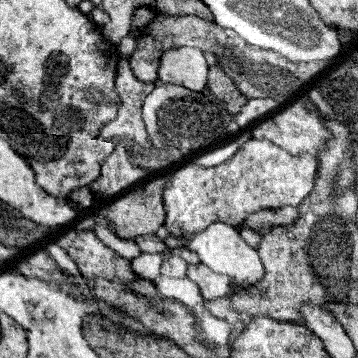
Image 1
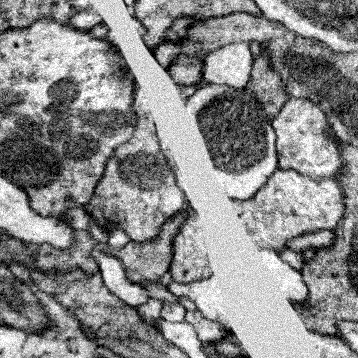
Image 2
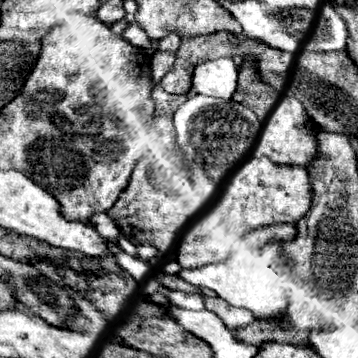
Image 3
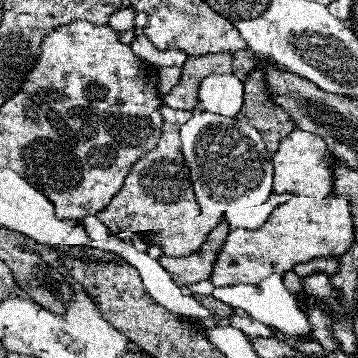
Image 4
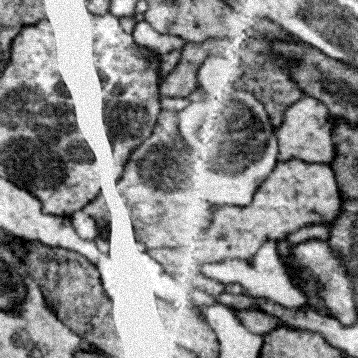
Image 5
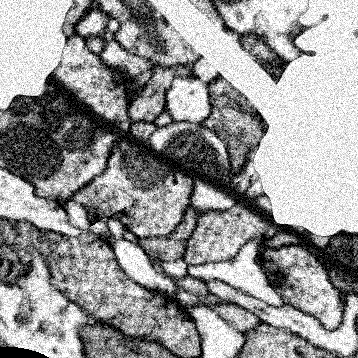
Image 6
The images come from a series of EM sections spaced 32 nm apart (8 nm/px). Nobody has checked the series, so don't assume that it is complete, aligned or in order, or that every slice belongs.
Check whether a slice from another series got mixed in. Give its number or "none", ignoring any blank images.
none

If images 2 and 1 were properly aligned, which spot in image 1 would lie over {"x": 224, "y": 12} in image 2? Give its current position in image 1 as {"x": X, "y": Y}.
{"x": 177, "y": 13}

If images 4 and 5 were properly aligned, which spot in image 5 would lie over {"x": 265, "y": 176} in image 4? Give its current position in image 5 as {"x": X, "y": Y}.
{"x": 269, "y": 145}

